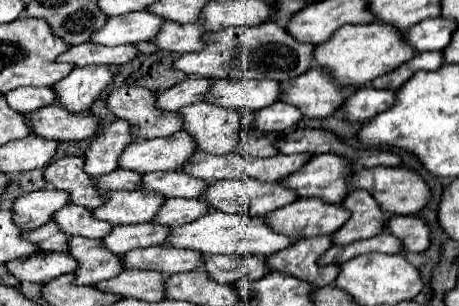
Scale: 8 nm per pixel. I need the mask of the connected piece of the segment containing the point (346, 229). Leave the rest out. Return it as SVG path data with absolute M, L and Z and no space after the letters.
M366 190L348 192L340 204L350 212L350 220L346 220L346 224L334 232L334 246L346 246L350 242L372 238L384 232L388 216L382 214L376 200Z

